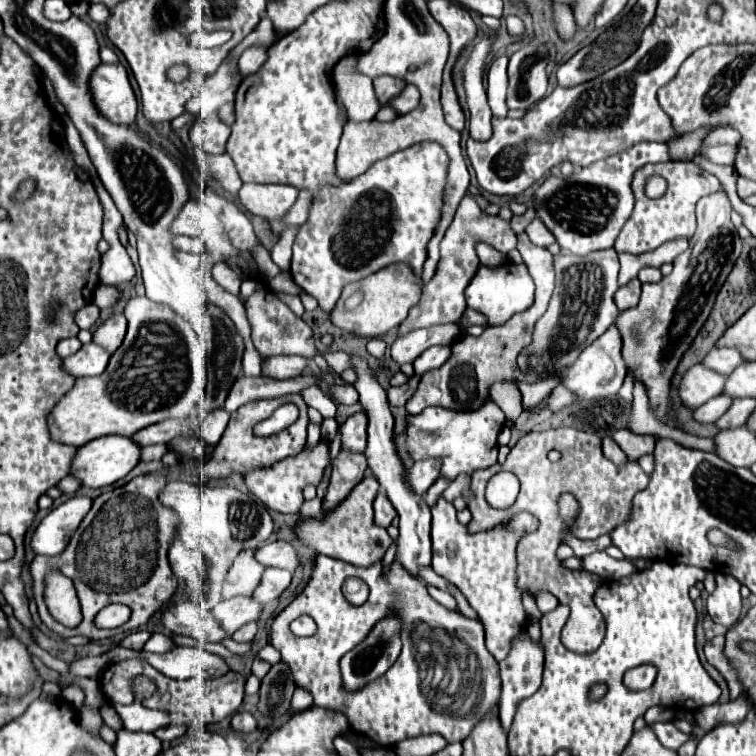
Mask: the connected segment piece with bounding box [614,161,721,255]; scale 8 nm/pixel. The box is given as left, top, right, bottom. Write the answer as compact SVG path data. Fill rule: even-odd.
M669 161L667 163L647 164L638 169L632 180L632 191L636 197L634 213L628 219L628 223L622 227L614 249L618 253L632 253L632 255L642 255L646 251L654 251L666 241L684 237L692 239L696 231L696 215L694 215L694 205L698 199L710 193L716 193L721 186L719 180L714 175L707 175L699 171L699 167L692 161ZM658 175L668 181L668 191L660 199L638 199L638 183L646 181L648 177Z

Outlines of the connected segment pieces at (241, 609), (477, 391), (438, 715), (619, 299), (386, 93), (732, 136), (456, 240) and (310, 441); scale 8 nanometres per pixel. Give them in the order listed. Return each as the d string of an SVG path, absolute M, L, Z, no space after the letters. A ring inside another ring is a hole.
M232 597L228 601L222 601L218 607L214 607L212 615L222 623L226 633L234 633L236 629L240 629L246 623L258 621L262 617L264 605L258 603L252 597Z
M526 233L518 235L518 251L536 283L536 299L532 303L530 309L526 309L520 315L514 315L510 321L506 321L504 325L498 327L488 327L480 337L472 337L472 335L464 335L460 339L456 339L452 343L452 355L450 359L434 369L422 375L418 391L414 393L414 397L408 401L406 411L410 415L418 415L420 411L424 411L430 405L440 405L444 409L452 409L452 411L476 411L480 409L488 399L490 399L490 387L494 383L536 383L540 379L538 371L522 371L518 365L518 355L522 351L526 351L532 345L532 331L536 321L540 319L540 315L544 315L548 301L552 297L554 291L554 257L548 249L536 247Z
M326 555L316 557L314 577L304 593L272 621L270 635L272 645L280 651L280 661L288 665L296 687L308 691L314 697L314 705L356 707L356 713L366 713L348 715L350 727L382 747L394 747L398 741L426 735L428 731L442 735L446 741L464 741L472 727L500 699L498 663L484 647L482 623L438 605L428 595L424 583L402 571L396 563L392 563L388 575L382 575L382 563L362 569ZM348 577L358 577L370 587L370 597L360 607L352 607L342 595L342 583ZM396 607L404 619L402 655L388 673L368 683L364 689L354 695L344 693L340 657L362 643L374 623ZM300 615L310 615L316 621L318 633L314 637L302 639L290 633L290 623ZM382 709L392 709L392 715L382 713Z
M634 279L634 283L630 281L626 287L620 287L614 295L614 303L620 311L634 307L638 303L638 299L640 299L640 281L638 279Z
M376 77L374 79L374 89L376 89L376 95L380 99L380 103L388 103L390 97L398 95L402 89L404 89L404 81L400 79L394 79L394 77Z
M732 127L726 129L716 129L712 133L708 133L702 141L702 145L720 145L720 143L728 143L728 145L736 145L738 143L738 131Z
M466 195L466 199L460 203L452 225L448 227L442 243L440 243L440 263L436 269L436 275L432 277L430 283L424 285L424 295L416 307L412 307L408 319L398 327L398 335L406 335L416 329L432 327L432 325L444 325L444 323L456 323L464 309L466 309L466 299L464 299L464 289L474 277L480 261L474 251L474 245L478 241L490 243L494 249L500 249L500 253L510 253L516 247L516 235L512 233L508 221L500 217L490 217L486 215L478 203Z
M309 422L308 428L307 428L307 441L305 448L312 448L319 440L321 437L321 425L315 424L312 422Z

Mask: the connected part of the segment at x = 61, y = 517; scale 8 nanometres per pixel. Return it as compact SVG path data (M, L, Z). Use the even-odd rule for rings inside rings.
M74 495L68 501L64 501L64 505L54 507L42 519L42 523L36 527L32 535L30 545L34 553L48 555L48 557L62 553L64 547L68 545L68 539L72 537L72 531L80 527L80 521L90 511L90 505L92 505L90 497Z

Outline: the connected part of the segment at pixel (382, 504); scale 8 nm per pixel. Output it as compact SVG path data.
M380 491L376 495L376 501L374 501L374 523L378 527L390 527L390 523L394 521L396 517L396 511L392 507L392 503L388 501L388 497Z

